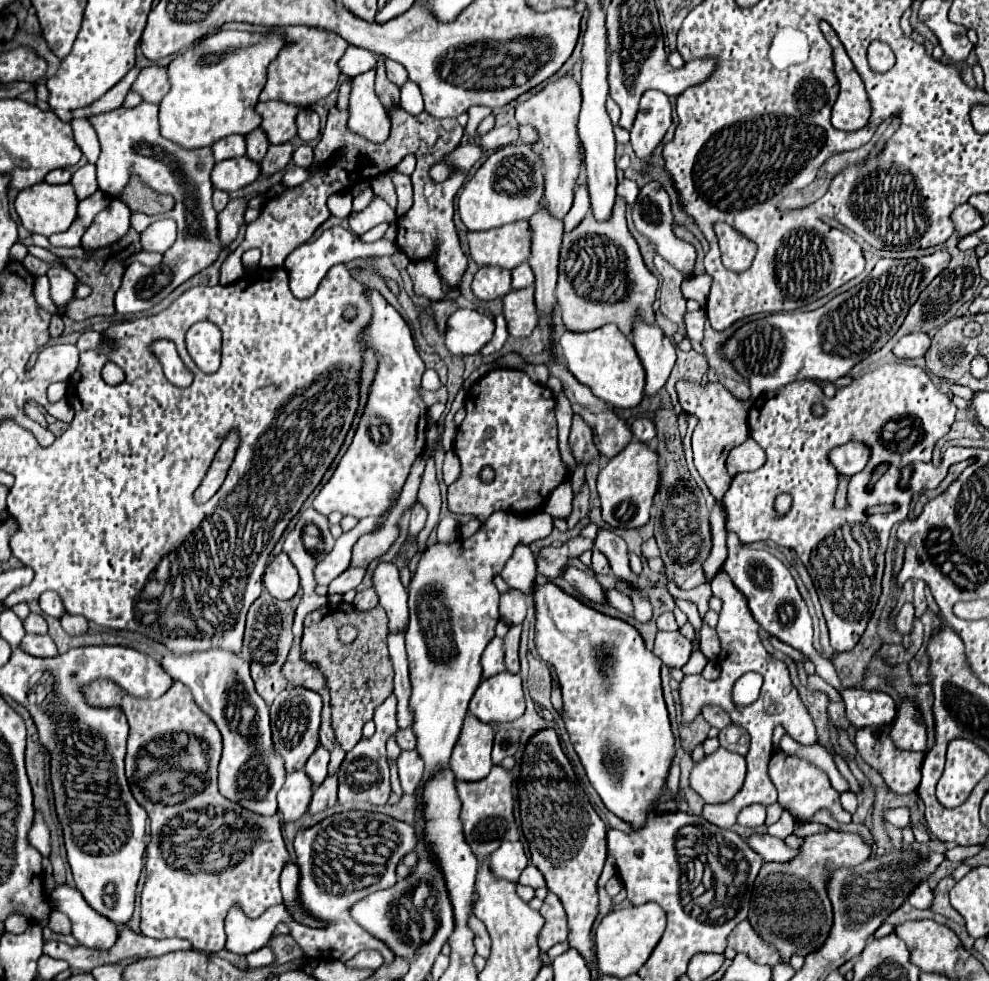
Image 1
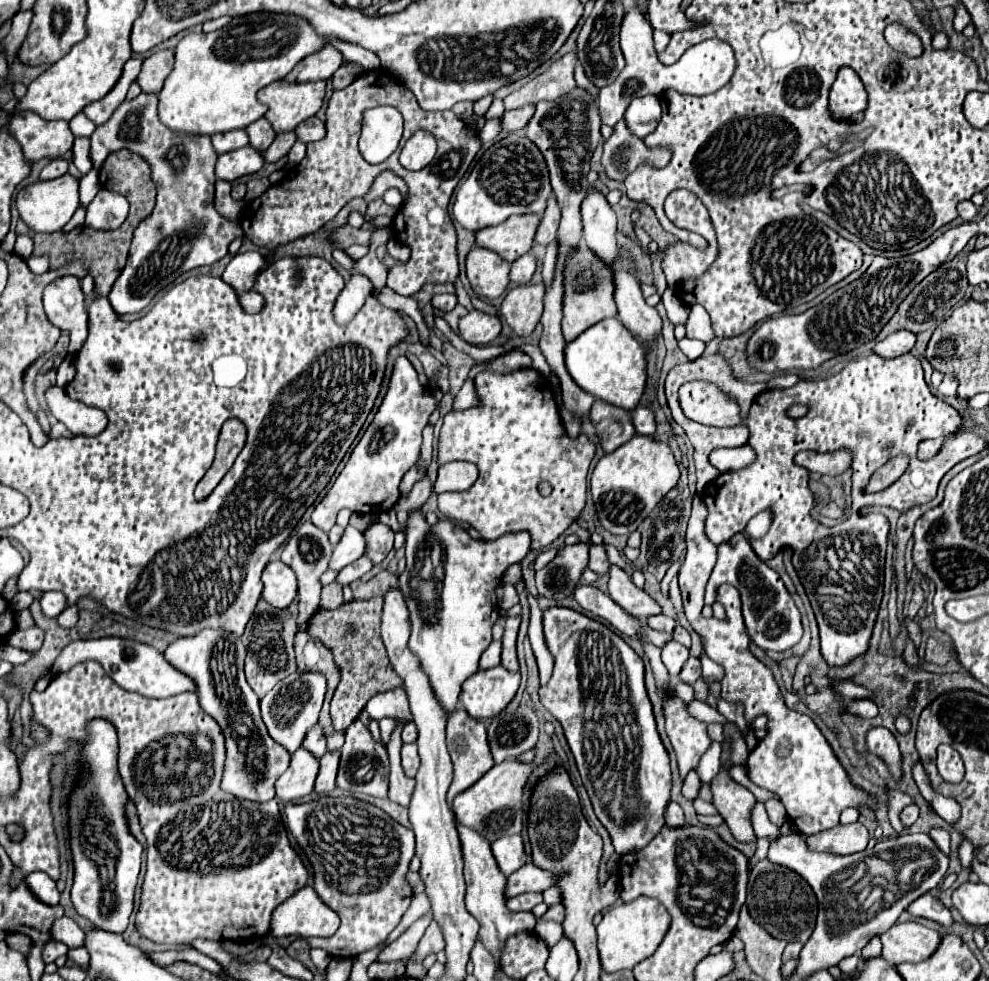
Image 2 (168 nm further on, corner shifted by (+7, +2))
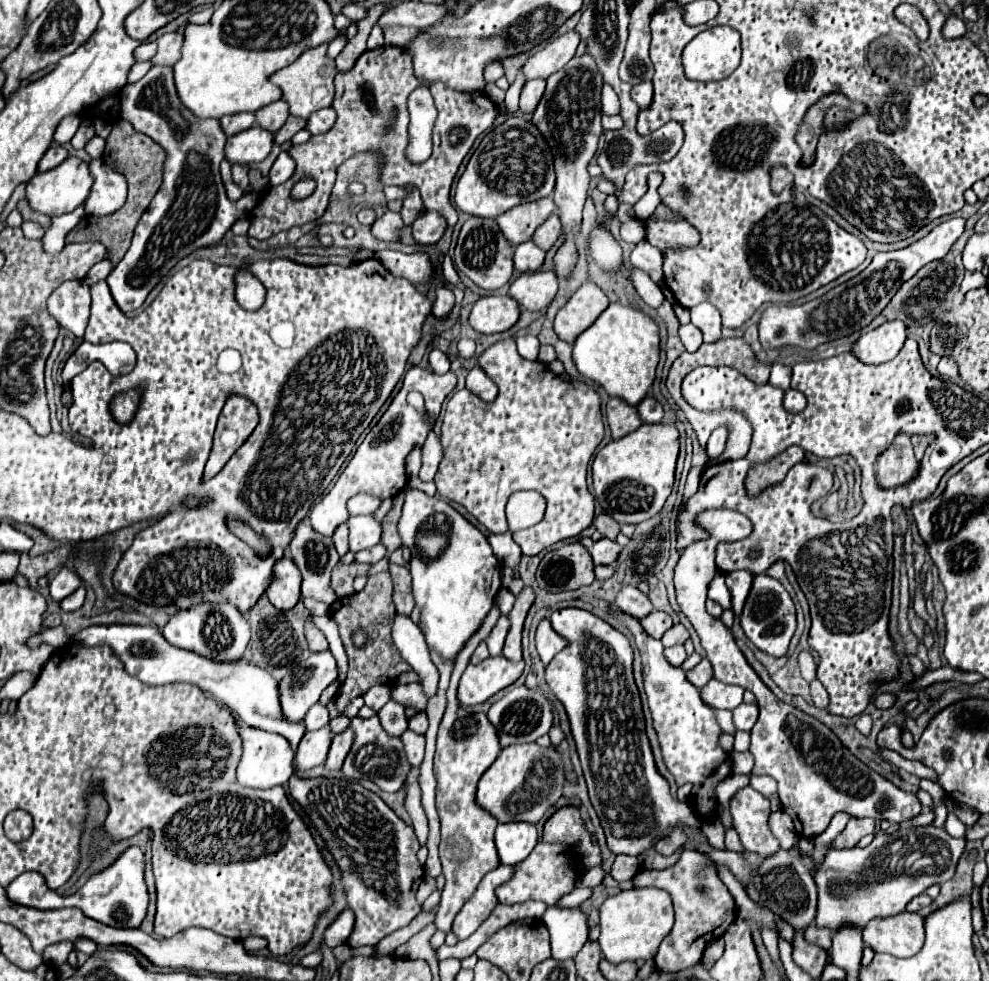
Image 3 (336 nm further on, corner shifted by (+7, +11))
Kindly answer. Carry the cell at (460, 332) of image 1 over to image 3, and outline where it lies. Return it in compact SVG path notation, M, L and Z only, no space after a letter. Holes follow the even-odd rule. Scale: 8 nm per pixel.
M511 296L479 298L471 310L469 324L481 334L497 334L509 330L521 316L519 304Z

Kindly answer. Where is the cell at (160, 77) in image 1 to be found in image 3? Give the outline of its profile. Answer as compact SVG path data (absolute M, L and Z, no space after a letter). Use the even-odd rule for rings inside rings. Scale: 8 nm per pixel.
M171 32L163 34L159 40L159 50L155 58L151 60L153 64L163 64L163 66L173 66L181 58L181 46L183 46L183 34L181 32Z

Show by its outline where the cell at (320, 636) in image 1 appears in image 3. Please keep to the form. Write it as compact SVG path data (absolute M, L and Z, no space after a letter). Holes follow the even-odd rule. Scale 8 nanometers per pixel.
M383 572L377 576L369 576L367 586L361 592L337 600L331 608L331 616L339 624L341 640L343 640L345 652L349 656L349 674L347 674L347 680L343 682L343 686L339 688L339 694L335 700L339 712L343 712L343 708L347 706L349 700L363 696L375 684L395 686L397 676L411 670L411 666L407 662L403 662L397 646L391 642L391 618L395 618L395 604L393 604L391 596L393 596L393 584L389 580L389 572ZM357 628L369 630L369 636L371 636L363 648L353 648L353 644L351 644L351 632Z

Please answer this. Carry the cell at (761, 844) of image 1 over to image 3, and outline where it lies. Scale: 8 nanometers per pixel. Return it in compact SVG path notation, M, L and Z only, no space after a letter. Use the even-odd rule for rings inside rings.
M903 822L893 834L877 832L867 848L831 850L819 866L819 874L813 874L819 890L815 924L833 930L843 924L865 928L873 918L903 912L907 902L923 894L929 886L953 878L965 842L965 838L953 838L937 826L913 826L911 822Z

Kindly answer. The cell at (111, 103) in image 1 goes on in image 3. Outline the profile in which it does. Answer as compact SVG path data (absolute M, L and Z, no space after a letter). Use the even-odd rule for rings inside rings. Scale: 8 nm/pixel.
M143 42L137 50L135 50L135 58L141 62L141 60L151 60L157 52L157 42Z

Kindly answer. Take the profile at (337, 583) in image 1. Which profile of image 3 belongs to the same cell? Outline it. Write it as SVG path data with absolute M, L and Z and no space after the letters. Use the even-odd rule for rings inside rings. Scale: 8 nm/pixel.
M377 544L377 546L371 546L371 548L365 548L361 552L357 552L357 558L355 562L361 562L361 564L375 564L379 562L381 558L385 558L387 550L383 544Z

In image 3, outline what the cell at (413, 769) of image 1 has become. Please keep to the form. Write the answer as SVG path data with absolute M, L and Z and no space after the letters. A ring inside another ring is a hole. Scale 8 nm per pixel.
M405 730L403 736L401 736L401 740L405 744L405 752L407 752L409 762L413 766L421 766L423 754L425 754L425 736L415 734L413 730Z

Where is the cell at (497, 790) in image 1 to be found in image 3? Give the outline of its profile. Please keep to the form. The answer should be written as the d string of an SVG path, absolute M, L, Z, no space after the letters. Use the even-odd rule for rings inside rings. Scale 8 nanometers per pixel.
M535 742L533 744L519 744L519 746L507 746L501 750L497 760L491 764L491 768L481 776L479 790L477 790L477 804L491 812L499 822L533 822L537 824L541 818L547 818L557 800L563 796L563 784L565 784L565 764L561 754L549 746L541 748Z

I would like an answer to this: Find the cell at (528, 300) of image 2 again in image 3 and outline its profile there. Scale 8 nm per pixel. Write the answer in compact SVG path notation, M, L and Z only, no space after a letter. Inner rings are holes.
M525 272L509 288L509 296L519 302L521 308L537 312L551 304L559 288L557 274L551 272Z

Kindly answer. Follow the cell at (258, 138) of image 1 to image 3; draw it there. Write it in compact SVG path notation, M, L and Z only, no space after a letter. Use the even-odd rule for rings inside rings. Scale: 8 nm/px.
M277 100L277 102L261 108L255 116L257 116L257 124L259 124L259 126L263 126L263 128L267 128L269 132L275 134L275 132L285 124L285 120L289 118L287 102Z

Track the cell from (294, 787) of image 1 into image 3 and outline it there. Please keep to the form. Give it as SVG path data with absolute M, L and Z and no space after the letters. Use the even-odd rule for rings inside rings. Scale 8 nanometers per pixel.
M329 724L323 726L323 730L305 732L305 736L303 736L301 744L299 744L297 756L295 756L297 770L303 772L303 770L309 770L309 768L313 768L313 766L323 764L325 758L327 758L331 740L333 740L333 734L331 734Z

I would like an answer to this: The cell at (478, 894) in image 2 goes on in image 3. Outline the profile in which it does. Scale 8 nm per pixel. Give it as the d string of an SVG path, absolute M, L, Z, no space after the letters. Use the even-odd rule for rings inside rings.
M493 605L489 614L479 630L463 646L463 652L459 652L459 658L455 658L451 684L447 690L447 710L439 726L437 734L437 750L435 750L435 778L437 778L437 798L435 806L441 818L441 844L439 844L439 856L443 864L443 876L447 880L443 892L441 892L441 904L437 910L435 926L437 930L449 932L455 914L461 910L461 906L473 896L477 884L481 878L495 870L499 866L497 850L493 844L493 832L497 828L497 818L487 814L479 804L475 804L475 790L477 782L483 776L483 772L495 762L497 754L501 752L499 736L495 734L495 728L487 720L485 712L469 712L465 710L457 700L457 682L469 664L475 648L489 636L501 613L497 605Z

